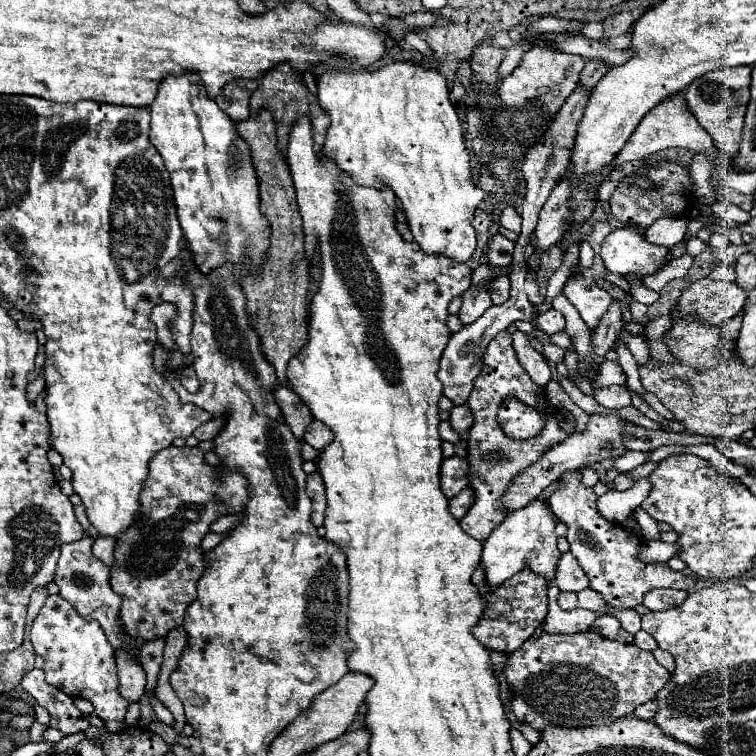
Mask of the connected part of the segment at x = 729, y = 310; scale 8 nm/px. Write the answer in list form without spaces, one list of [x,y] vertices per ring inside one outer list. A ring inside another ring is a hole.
[[[703,277],[683,289],[677,299],[677,309],[681,309],[681,315],[697,317],[707,325],[719,325],[735,317],[746,299],[747,293],[735,283]]]

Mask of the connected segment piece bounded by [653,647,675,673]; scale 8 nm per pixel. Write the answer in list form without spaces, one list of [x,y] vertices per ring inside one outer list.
[[[657,647],[657,649],[653,651],[653,655],[655,655],[655,659],[657,659],[669,673],[675,669],[675,661],[673,661],[673,657],[671,657],[667,651],[663,651],[663,649]]]

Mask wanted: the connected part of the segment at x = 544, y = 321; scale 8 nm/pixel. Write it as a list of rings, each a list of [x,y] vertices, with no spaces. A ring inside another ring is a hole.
[[[547,309],[545,313],[539,313],[537,315],[535,325],[545,335],[553,335],[553,333],[559,333],[559,331],[565,329],[565,317],[559,311],[555,311],[555,309]]]

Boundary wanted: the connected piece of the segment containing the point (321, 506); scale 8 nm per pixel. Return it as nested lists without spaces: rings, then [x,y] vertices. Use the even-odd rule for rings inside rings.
[[[315,471],[307,477],[307,495],[313,503],[313,513],[311,513],[311,521],[315,527],[323,525],[323,517],[325,517],[325,507],[327,507],[327,499],[325,499],[325,487],[323,487],[323,479],[321,475]]]

